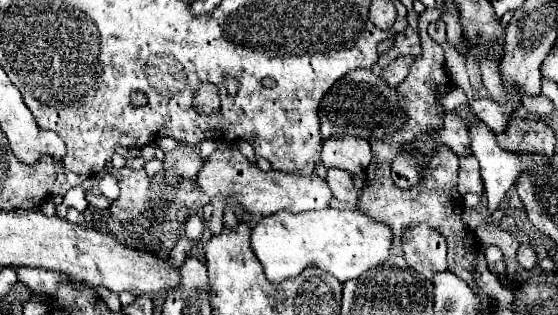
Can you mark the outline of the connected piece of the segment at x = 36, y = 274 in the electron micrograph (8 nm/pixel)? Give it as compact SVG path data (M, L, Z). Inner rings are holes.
M18 267L16 273L18 273L18 281L24 283L26 287L30 287L32 293L44 293L44 295L54 295L60 281L70 281L62 273L56 273L56 271L50 273L50 271L44 271L44 269Z

